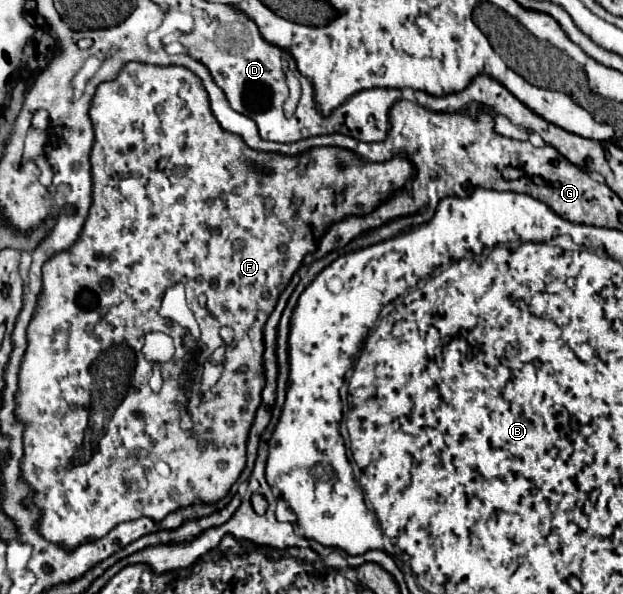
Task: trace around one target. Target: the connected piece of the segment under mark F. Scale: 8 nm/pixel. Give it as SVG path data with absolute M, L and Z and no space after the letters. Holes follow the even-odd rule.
M127 63L121 75L117 77L117 81L99 85L93 97L89 115L95 127L95 145L91 151L93 205L89 209L89 217L83 227L83 233L79 241L73 245L73 249L51 257L43 267L43 293L39 295L37 313L33 321L29 323L29 349L21 365L21 385L17 393L17 417L27 425L25 435L23 435L25 455L21 461L21 469L23 469L25 481L31 487L35 487L35 505L43 513L39 531L47 541L61 543L61 545L65 543L67 549L81 545L81 541L103 537L105 533L109 533L109 529L113 529L115 525L123 521L133 521L143 515L153 517L153 521L161 521L165 515L169 515L173 509L179 509L181 505L191 505L193 501L219 501L227 495L227 491L231 489L231 485L237 481L237 477L241 475L245 467L247 435L249 435L255 411L261 405L261 389L265 385L265 371L261 365L261 357L265 349L263 347L263 325L269 319L269 313L273 313L277 299L281 295L281 289L285 289L285 285L291 281L303 257L317 249L319 223L325 229L333 221L339 221L347 215L365 215L373 211L393 191L403 189L405 183L409 183L415 175L413 165L403 155L397 155L391 161L383 161L383 163L367 163L367 161L361 161L351 151L343 151L337 147L315 147L295 157L255 151L247 147L239 135L233 135L221 129L219 121L211 113L209 95L205 93L201 79L193 71L185 67L175 67L175 65L157 67L157 65L145 65L145 63ZM177 281L185 285L187 295L189 295L189 305L195 317L213 317L215 323L229 325L235 333L233 343L227 345L225 371L219 379L219 403L223 405L219 405L219 411L213 413L211 423L207 423L207 427L203 425L203 435L197 435L193 431L183 431L179 427L177 387L165 385L161 393L153 393L149 389L151 363L141 353L145 335L151 331L161 331L167 335L183 335L183 331L171 331L171 321L163 319L157 313L165 289ZM199 295L207 297L205 307L199 305L197 301ZM123 343L127 343L135 351L135 357L119 357L123 355L119 351ZM115 395L125 395L117 407L115 407Z

